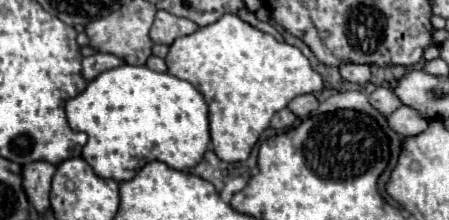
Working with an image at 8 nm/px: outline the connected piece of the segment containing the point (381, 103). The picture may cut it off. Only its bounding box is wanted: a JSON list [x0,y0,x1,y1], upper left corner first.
[370,86,400,116]

